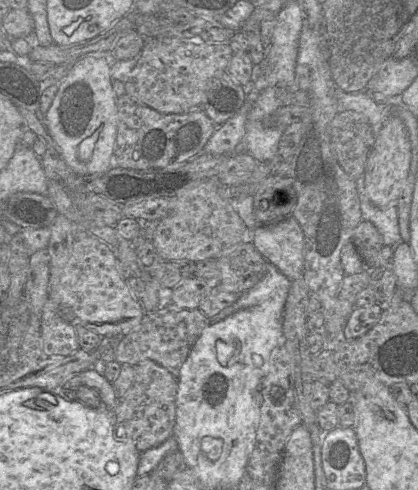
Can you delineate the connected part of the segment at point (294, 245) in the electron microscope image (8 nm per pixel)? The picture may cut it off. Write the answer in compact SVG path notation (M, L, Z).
M293 217L258 225L252 231L251 242L270 264L290 280L304 276L304 235Z

